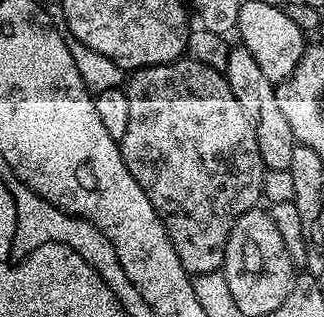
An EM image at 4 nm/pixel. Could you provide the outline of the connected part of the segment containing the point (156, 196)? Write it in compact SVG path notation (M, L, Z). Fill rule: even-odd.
M193 56L176 58L174 62L156 66L143 66L126 79L125 89L129 96L129 128L125 131L125 136L118 139L119 151L125 160L125 168L129 168L133 180L137 180L137 184L141 184L141 192L145 192L145 196L149 196L149 204L153 204L153 208L173 244L173 252L177 252L177 260L181 260L187 273L194 276L222 271L225 244L229 240L229 232L233 228L233 224L245 212L256 209L263 198L263 181L267 167L264 166L261 151L257 148L257 132L251 115L245 112L245 108L241 108L237 96L233 96L233 88L229 88L226 73L223 70L214 70L209 64L201 64Z

